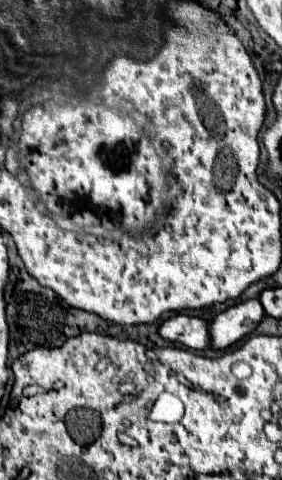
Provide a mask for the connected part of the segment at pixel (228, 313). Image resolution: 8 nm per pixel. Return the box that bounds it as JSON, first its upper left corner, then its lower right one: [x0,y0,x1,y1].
[212,299,264,349]

